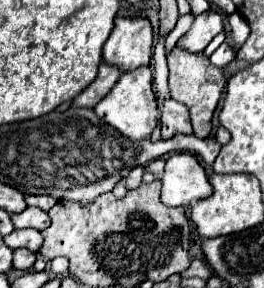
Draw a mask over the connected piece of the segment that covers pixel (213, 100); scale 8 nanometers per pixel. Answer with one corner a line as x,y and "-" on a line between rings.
175,46
167,56
168,68
170,68
170,92
176,102
182,102
188,106
194,132
198,138
206,138
212,130
212,114
219,103
222,90
226,86
226,76
222,74
222,68
216,68
202,52
187,52

